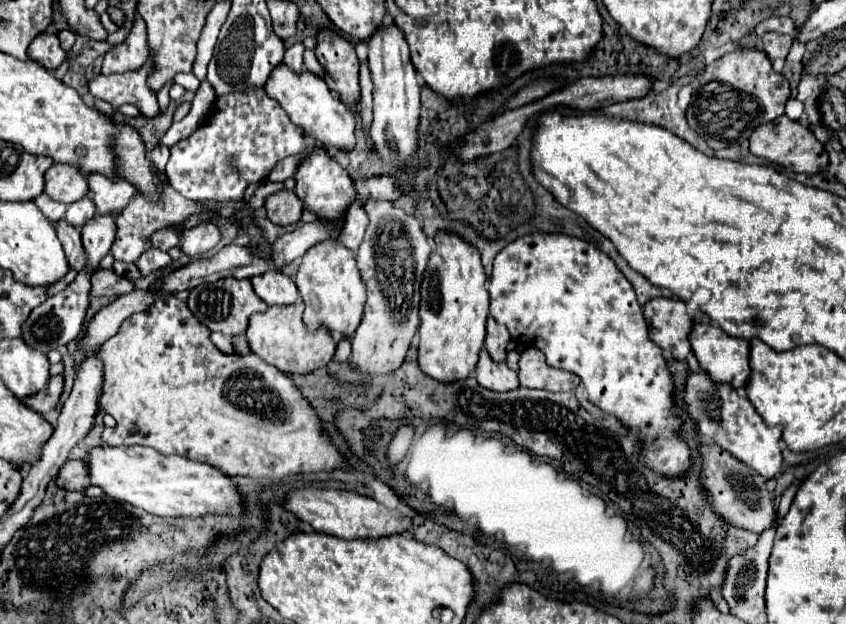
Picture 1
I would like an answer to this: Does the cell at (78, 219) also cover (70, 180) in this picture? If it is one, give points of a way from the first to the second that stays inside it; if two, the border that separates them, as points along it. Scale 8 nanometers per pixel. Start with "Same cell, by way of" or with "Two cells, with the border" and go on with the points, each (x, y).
Two cells, with the border (67, 206), (70, 206), (72, 203), (76, 203), (76, 201), (80, 201), (80, 199), (83, 199), (87, 195), (90, 195)

